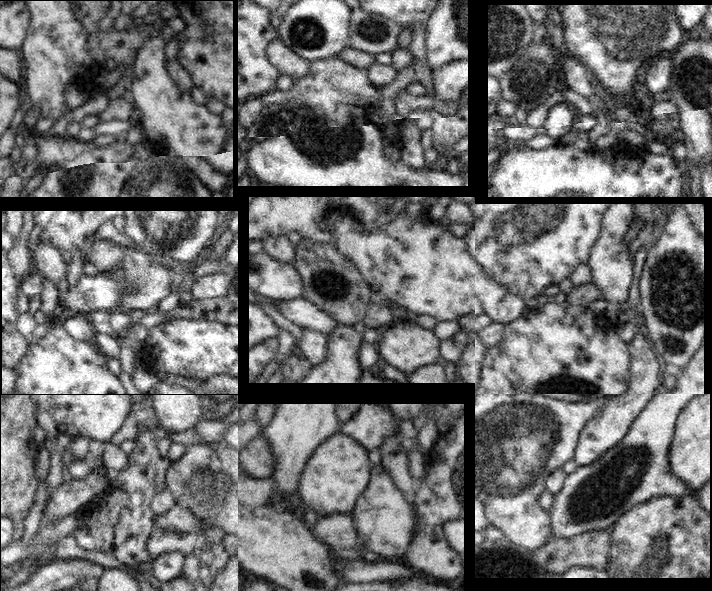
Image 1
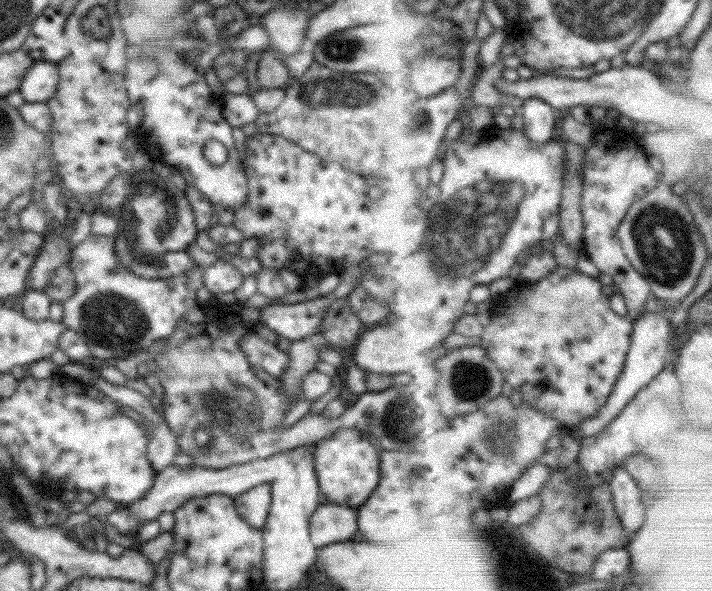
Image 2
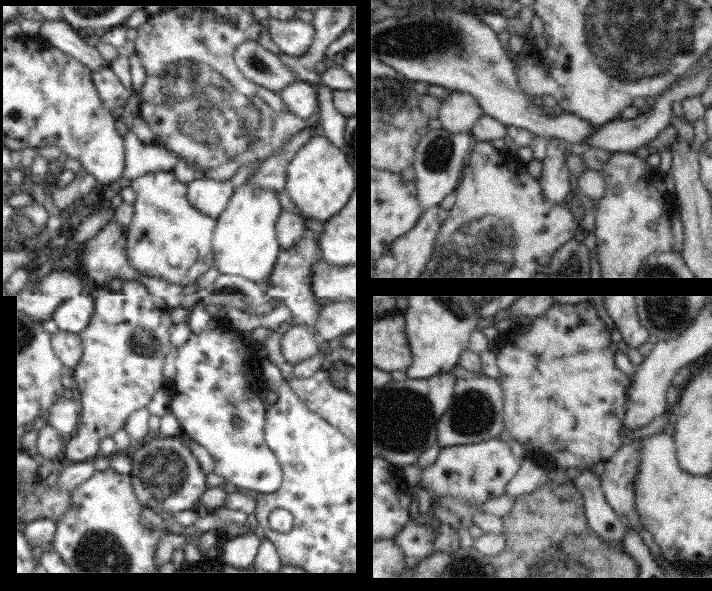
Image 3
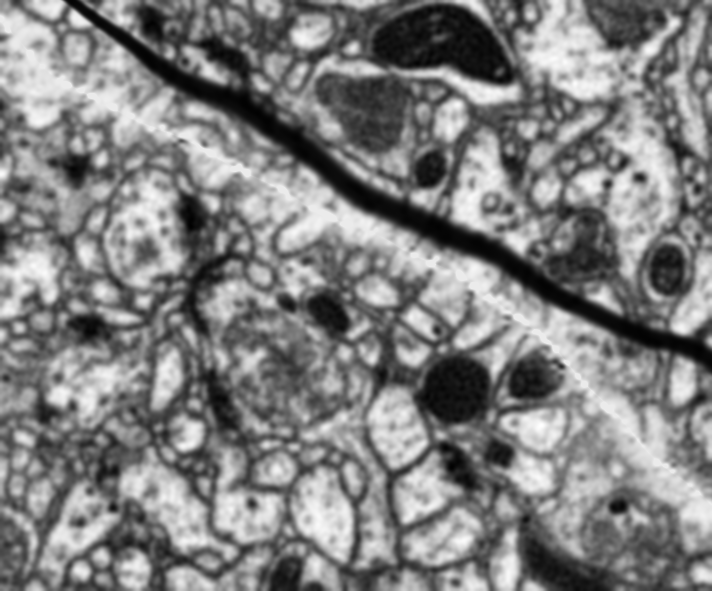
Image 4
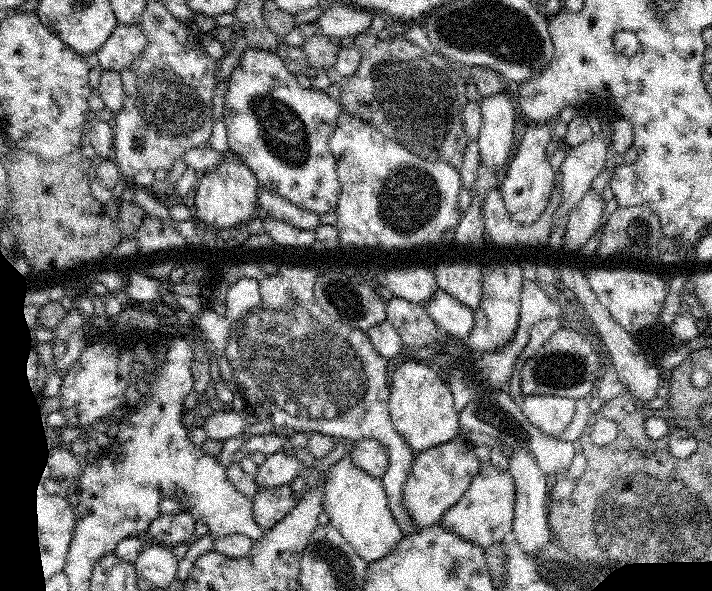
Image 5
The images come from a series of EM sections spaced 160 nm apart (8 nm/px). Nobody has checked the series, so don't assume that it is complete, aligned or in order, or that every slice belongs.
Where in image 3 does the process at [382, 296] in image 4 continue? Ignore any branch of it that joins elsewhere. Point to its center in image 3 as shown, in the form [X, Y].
[293, 38]

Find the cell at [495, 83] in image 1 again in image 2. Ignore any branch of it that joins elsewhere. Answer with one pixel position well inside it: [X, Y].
[416, 138]

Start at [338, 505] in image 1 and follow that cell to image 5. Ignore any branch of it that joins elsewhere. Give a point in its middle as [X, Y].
[421, 409]

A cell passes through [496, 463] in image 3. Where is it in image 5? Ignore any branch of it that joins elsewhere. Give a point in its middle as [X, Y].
[552, 415]

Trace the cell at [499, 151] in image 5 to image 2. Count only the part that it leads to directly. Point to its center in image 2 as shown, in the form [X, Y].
[432, 75]

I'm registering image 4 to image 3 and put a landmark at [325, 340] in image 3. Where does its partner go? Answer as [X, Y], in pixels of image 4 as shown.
[309, 55]

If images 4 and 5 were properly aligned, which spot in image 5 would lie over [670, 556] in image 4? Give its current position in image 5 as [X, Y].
[691, 540]

